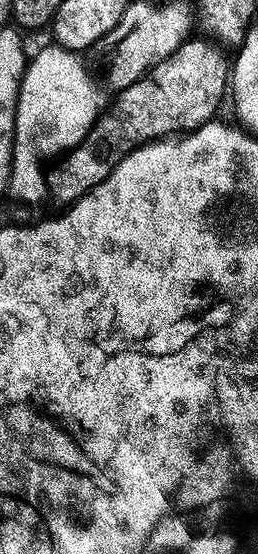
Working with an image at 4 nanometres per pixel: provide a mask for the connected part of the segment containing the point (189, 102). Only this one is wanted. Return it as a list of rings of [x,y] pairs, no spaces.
[[[210,39],[184,41],[173,55],[169,55],[161,63],[157,63],[137,83],[118,90],[115,102],[106,106],[105,112],[100,114],[95,126],[92,127],[87,137],[76,149],[72,149],[66,157],[62,158],[61,164],[54,170],[53,180],[49,185],[49,197],[56,201],[59,207],[72,205],[74,201],[80,201],[90,189],[95,189],[97,183],[101,183],[121,163],[123,159],[135,149],[152,141],[158,141],[165,137],[173,137],[185,133],[191,133],[199,129],[207,122],[216,120],[219,104],[229,93],[229,57],[216,42]]]

